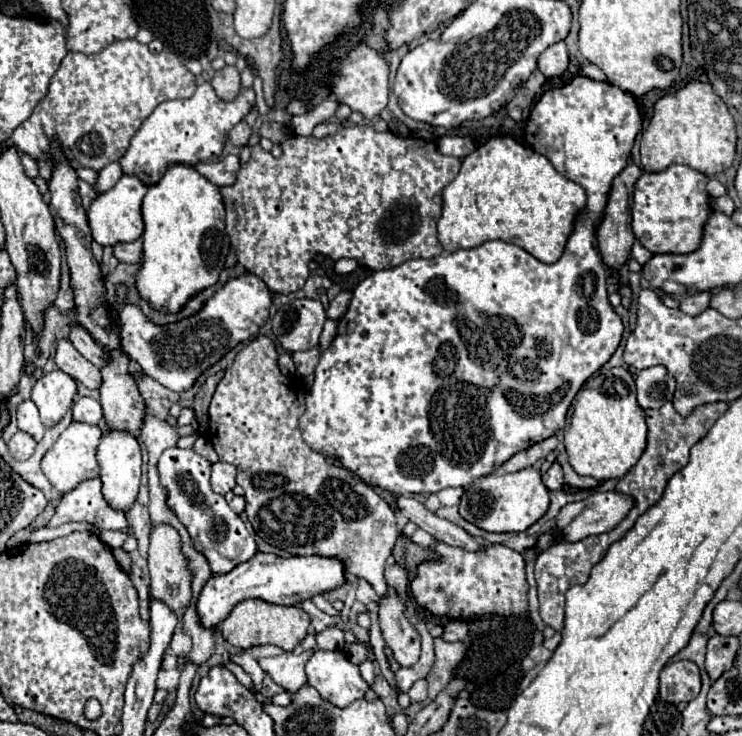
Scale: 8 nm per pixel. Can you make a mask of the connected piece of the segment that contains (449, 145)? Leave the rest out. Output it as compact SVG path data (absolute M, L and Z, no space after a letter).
M439 137L437 147L441 153L453 155L459 159L467 157L469 153L473 153L473 149L477 149L473 137Z

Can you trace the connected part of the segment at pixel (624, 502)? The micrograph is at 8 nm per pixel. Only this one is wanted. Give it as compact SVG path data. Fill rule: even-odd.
M617 491L593 493L579 503L565 505L561 509L561 513L557 515L555 529L559 533L563 533L565 541L581 541L589 535L601 535L601 533L609 533L611 529L615 529L627 517L629 509L633 509L633 501L629 501L629 497L625 497L625 493L617 493Z

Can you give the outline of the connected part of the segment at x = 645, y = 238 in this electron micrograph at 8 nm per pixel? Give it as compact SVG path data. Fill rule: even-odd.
M671 165L663 173L643 173L635 185L633 203L633 233L635 239L651 253L685 255L699 249L703 239L703 227L711 215L711 203L707 193L709 177L687 167Z

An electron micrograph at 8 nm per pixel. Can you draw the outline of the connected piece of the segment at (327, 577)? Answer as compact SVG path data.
M257 553L253 559L237 565L225 575L213 575L199 597L197 603L197 613L203 623L203 627L215 627L221 623L231 609L251 597L263 599L267 603L277 603L277 605L295 605L299 601L311 599L315 593L325 593L343 583L343 563L337 559L327 559L327 557L277 557L273 553Z

